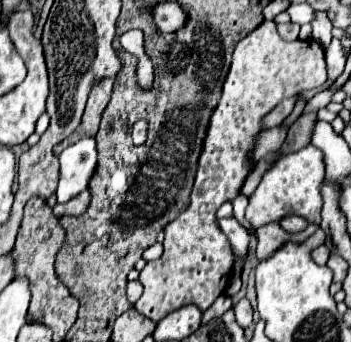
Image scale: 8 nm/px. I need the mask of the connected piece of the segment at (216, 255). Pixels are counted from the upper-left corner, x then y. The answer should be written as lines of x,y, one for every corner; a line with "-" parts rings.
264,20
256,30
252,30
246,38
242,38
236,44
234,54
232,54
232,64
230,64
228,76
224,80
224,88
222,88
218,106
214,108
208,130
206,130
206,138
204,138
200,160
198,160
198,172
196,172
196,180
194,180
192,194
190,194
190,204
176,220
172,220
164,228
166,238
164,238
162,258
148,262
144,266
144,270
140,272
139,281
144,286
144,294
136,302
136,310
140,314
158,322
166,314
170,314
170,312
174,312
186,304
196,304
202,310
208,310
208,306
224,292
228,278
230,278
234,258
230,252
230,242
222,234
222,230
216,222
216,210
220,208
220,204
224,204
226,200
232,200
240,192
240,186
242,186
242,182
250,170
248,160
250,160
250,152
254,148
254,136
262,130
260,120
274,106
278,106
284,98
292,98
298,92
302,92
304,88
320,88
324,82
326,82
324,50
312,38
297,39
291,42
282,40
280,34
276,32
276,24

